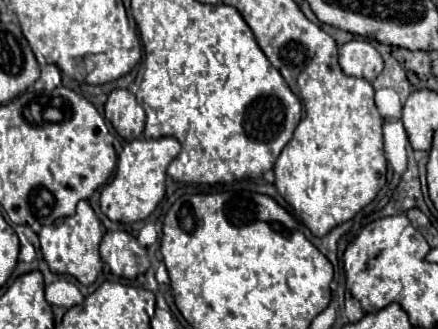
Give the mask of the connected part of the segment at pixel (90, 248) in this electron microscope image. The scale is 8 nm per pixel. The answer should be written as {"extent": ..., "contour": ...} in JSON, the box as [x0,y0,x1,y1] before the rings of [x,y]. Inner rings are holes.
{"extent":[39,201,103,285],"contour":[[[79,201],[77,213],[73,217],[65,217],[59,227],[45,225],[39,231],[41,251],[43,251],[45,261],[49,263],[49,269],[53,273],[57,273],[57,275],[73,275],[81,285],[91,285],[97,279],[97,275],[99,275],[99,271],[103,267],[103,261],[99,257],[101,237],[103,237],[101,221],[97,219],[95,211],[91,209],[91,205],[87,201]],[[59,229],[65,229],[63,235],[67,235],[67,239],[59,237],[61,235]]]}

